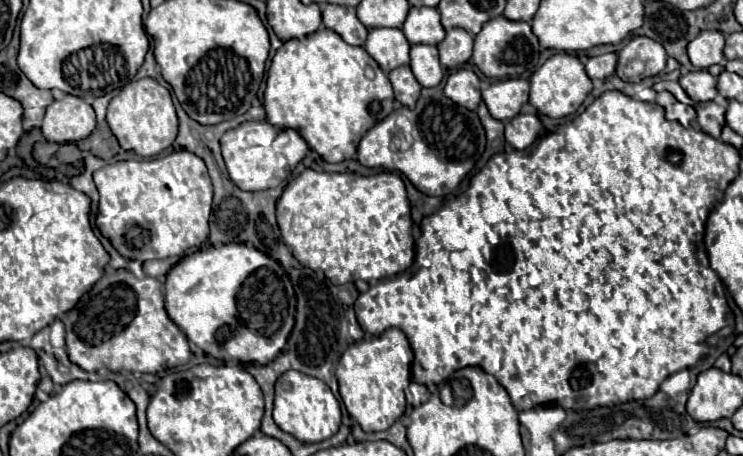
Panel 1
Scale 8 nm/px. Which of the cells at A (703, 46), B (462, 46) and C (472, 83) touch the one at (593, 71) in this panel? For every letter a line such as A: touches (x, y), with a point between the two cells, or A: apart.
A: apart
B: apart
C: apart

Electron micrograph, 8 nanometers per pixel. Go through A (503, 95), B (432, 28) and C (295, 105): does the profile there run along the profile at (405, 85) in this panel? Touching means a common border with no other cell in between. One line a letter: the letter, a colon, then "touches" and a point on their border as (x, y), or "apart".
A: apart
B: apart
C: touches (392, 88)

